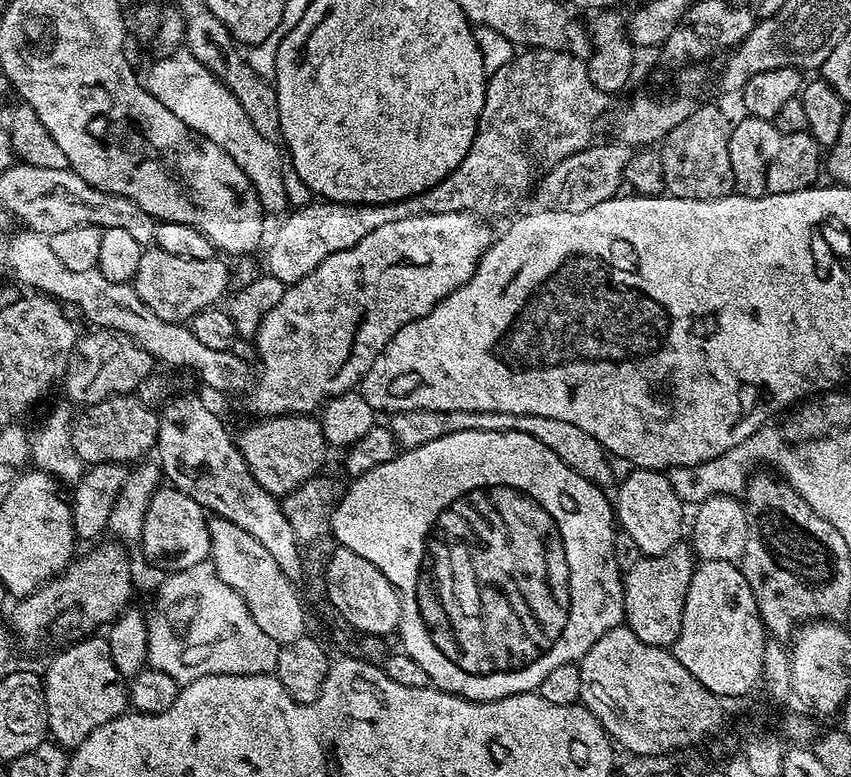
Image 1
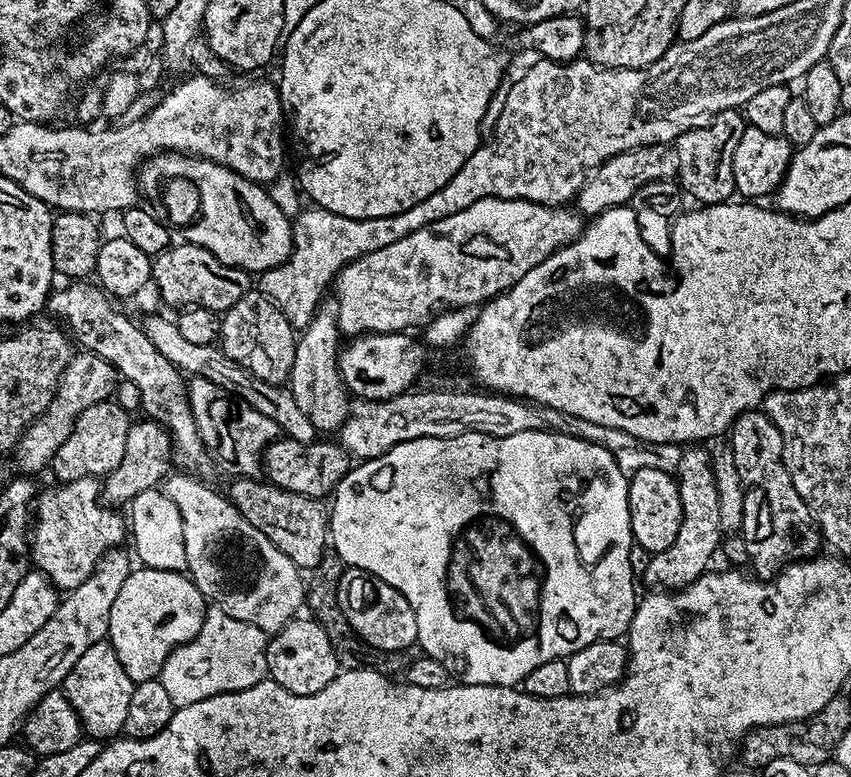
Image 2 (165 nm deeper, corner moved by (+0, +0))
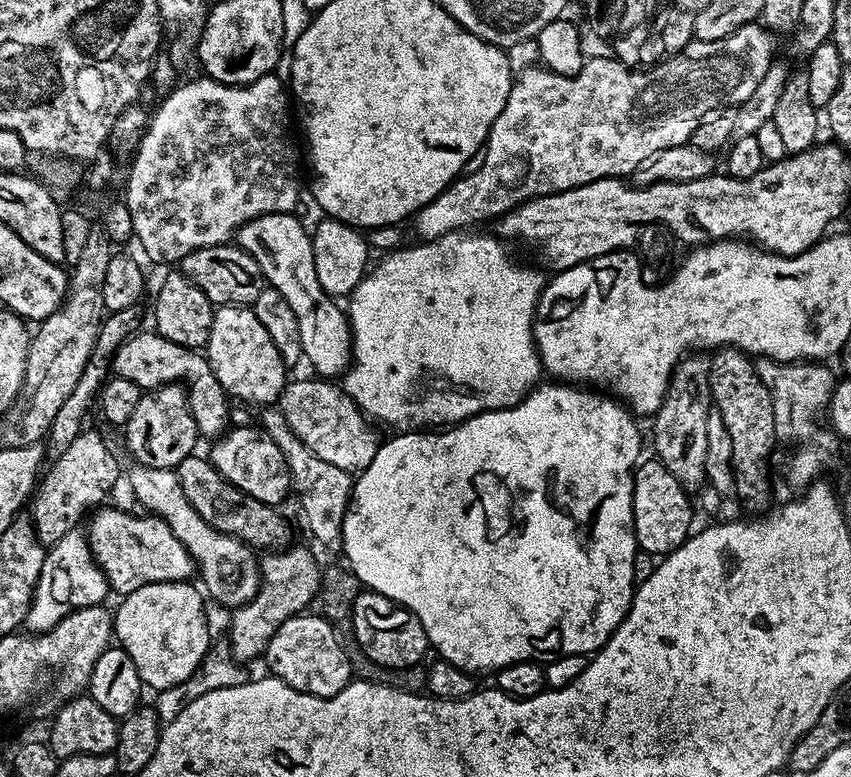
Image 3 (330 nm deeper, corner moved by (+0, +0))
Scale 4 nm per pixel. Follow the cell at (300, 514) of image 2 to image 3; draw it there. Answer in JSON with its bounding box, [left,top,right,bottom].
[174,454,289,550]

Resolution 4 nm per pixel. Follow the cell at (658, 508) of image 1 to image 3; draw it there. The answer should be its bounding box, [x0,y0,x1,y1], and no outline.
[632,458,694,558]

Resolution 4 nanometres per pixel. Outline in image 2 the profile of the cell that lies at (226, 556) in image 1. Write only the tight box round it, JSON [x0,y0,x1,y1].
[162,474,306,634]

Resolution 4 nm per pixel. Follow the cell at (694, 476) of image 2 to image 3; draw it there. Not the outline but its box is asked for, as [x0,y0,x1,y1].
[651,355,714,494]

